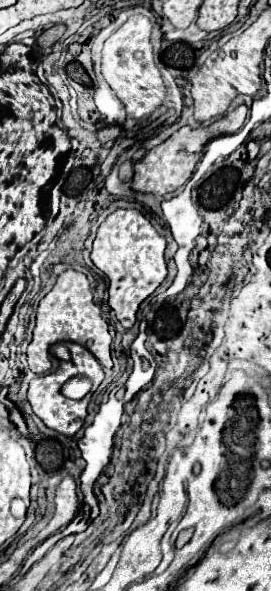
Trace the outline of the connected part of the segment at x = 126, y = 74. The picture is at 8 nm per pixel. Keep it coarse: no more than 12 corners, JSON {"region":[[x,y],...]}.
{"region":[[131,16],[103,46],[101,74],[127,110],[165,98],[151,22]]}

